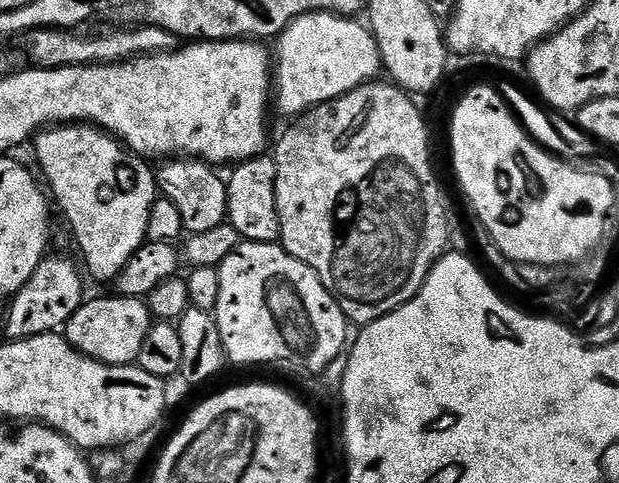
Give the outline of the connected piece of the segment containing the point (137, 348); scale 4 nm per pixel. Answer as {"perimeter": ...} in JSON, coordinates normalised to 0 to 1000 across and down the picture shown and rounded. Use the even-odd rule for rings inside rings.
{"perimeter":[[[160,615],[155,623],[136,621],[128,642],[108,663],[105,696],[126,731],[149,739],[166,756],[215,756],[220,754],[228,735],[228,718],[234,712],[234,694],[241,694],[247,671],[247,658],[236,621],[229,615]]]}

